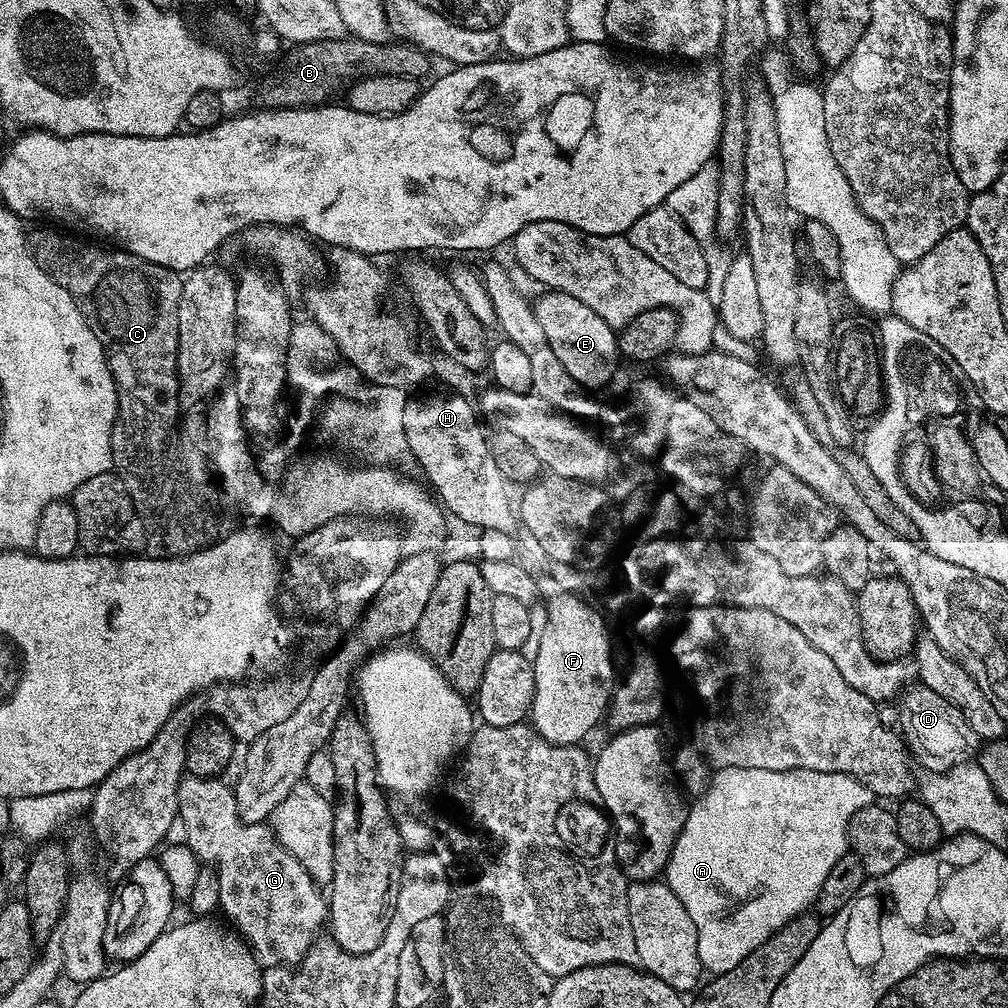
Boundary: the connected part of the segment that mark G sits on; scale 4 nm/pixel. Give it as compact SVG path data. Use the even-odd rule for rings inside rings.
M185 775L178 786L178 806L180 807L179 815L186 822L186 845L190 851L195 854L201 865L207 866L211 871L216 872L218 880L218 898L220 899L219 911L224 911L223 919L243 938L249 950L252 952L256 963L261 969L279 968L281 966L295 966L300 963L303 956L310 950L310 946L321 935L320 927L325 927L328 920L328 901L325 893L320 893L321 885L313 880L300 863L280 845L276 839L276 833L272 831L267 823L261 824L244 824L238 816L237 807L235 806L235 794L229 785L224 784L220 778L205 778L203 776Z

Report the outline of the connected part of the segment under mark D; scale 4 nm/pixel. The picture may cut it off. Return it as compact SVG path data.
M912 686L903 693L900 704L899 731L911 759L927 772L948 772L952 767L965 763L978 752L978 738L962 718L958 706L946 702L942 694L923 686Z

